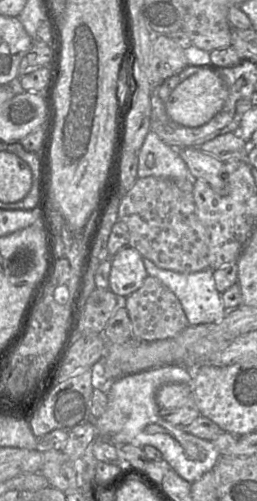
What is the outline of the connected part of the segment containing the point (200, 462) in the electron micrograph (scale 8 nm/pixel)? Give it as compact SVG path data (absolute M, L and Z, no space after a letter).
M166 365L130 374L108 383L105 387L107 409L102 416L93 419L98 438L108 438L113 445L122 443L136 447L151 445L161 452L163 460L179 476L190 483L197 481L203 474L214 469L221 457L220 453L211 441L187 433L181 426L162 419L159 415L161 408L155 400L156 391L164 384L186 384L192 390L193 376L192 369L181 365Z

